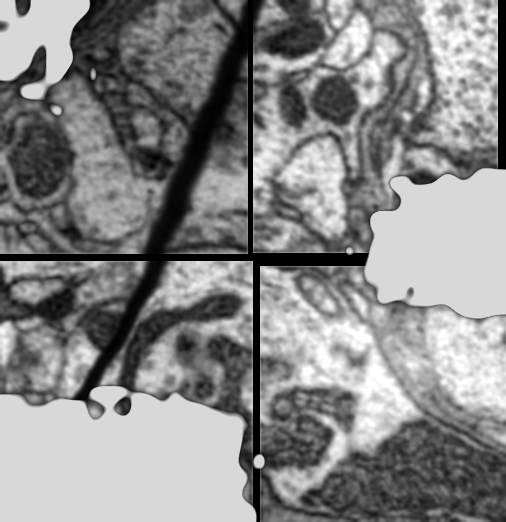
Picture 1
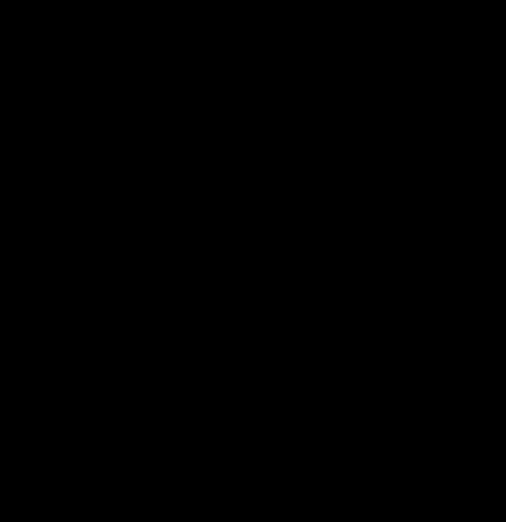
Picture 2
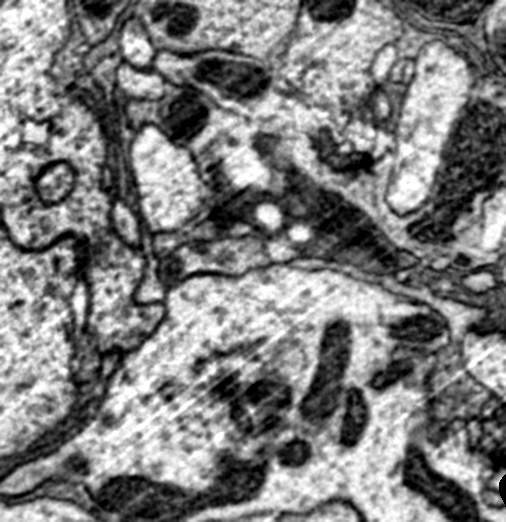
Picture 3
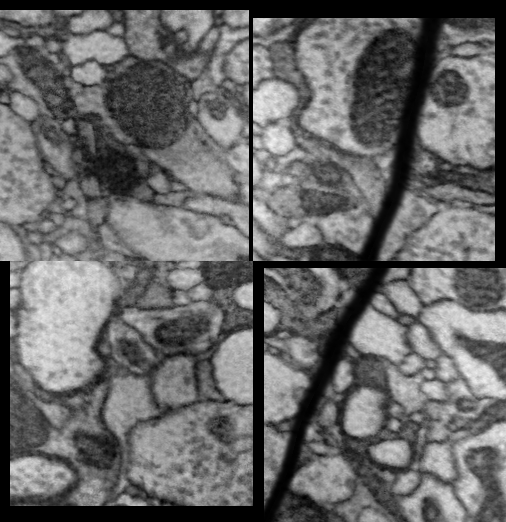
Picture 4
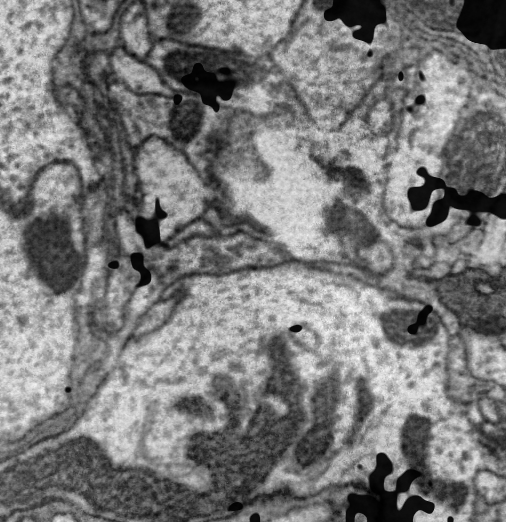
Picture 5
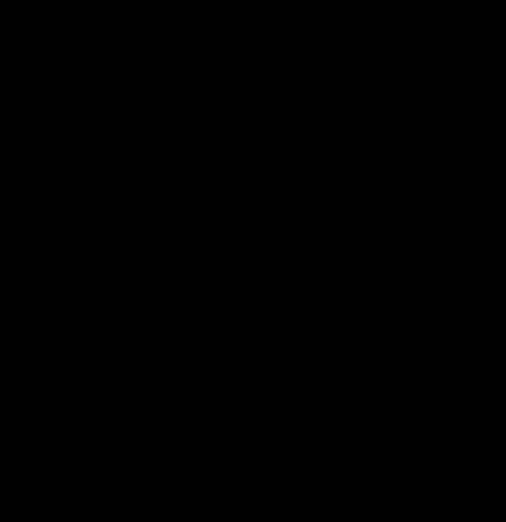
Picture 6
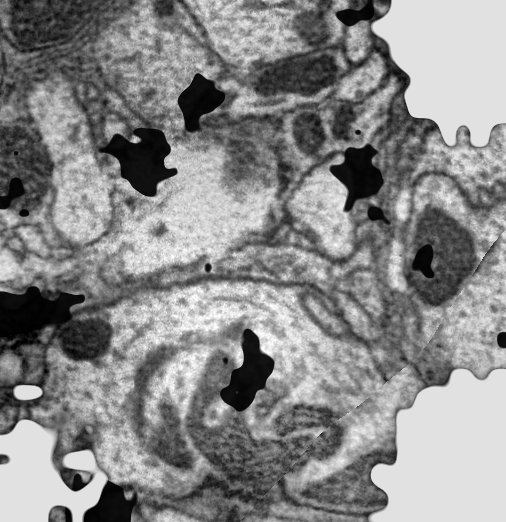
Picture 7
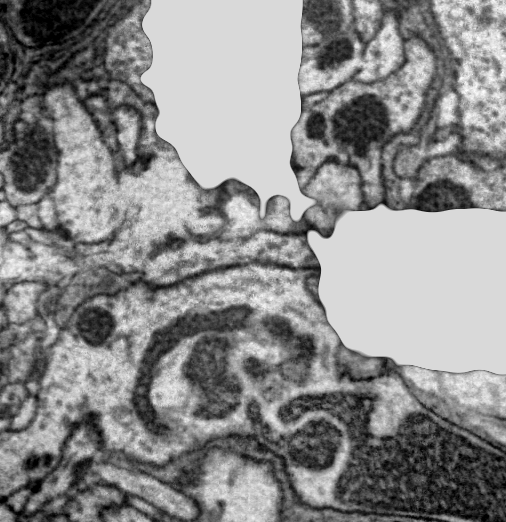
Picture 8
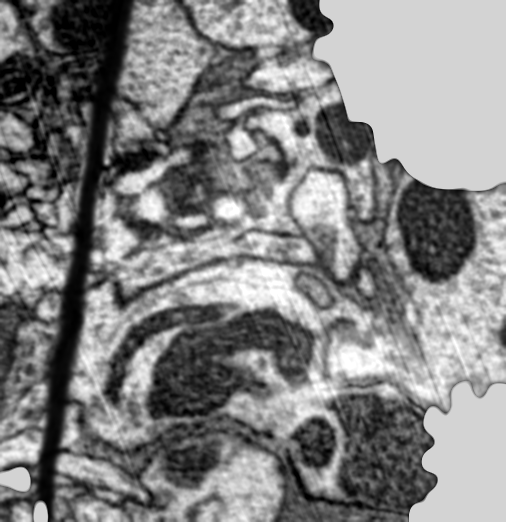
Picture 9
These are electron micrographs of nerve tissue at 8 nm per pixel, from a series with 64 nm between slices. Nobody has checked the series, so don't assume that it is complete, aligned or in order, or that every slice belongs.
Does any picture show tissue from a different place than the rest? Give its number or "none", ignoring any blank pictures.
4

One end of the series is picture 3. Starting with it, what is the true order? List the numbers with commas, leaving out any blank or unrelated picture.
3, 5, 7, 1, 8, 9

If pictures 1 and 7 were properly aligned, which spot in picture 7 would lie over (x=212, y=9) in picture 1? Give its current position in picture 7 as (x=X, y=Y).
(x=182, y=15)

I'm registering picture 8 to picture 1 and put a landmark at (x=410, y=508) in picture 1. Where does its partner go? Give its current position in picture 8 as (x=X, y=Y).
(x=414, y=509)

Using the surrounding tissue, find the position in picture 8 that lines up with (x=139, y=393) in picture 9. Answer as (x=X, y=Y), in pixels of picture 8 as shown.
(x=163, y=397)

